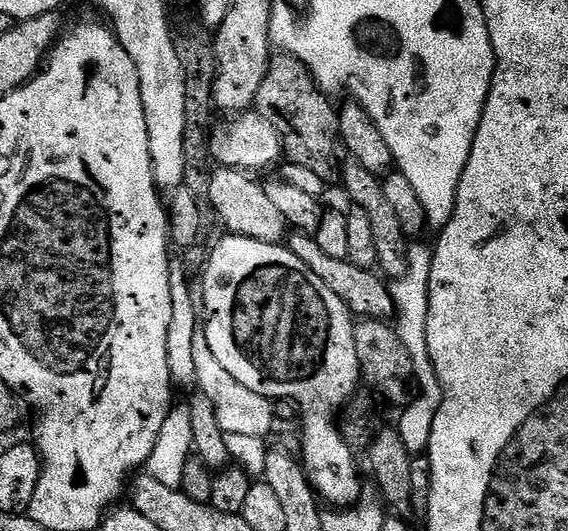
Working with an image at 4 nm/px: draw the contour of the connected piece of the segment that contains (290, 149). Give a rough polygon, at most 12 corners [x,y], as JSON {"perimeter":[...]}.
{"perimeter":[[299,59],[268,66],[253,110],[284,156],[337,175],[336,104]]}

